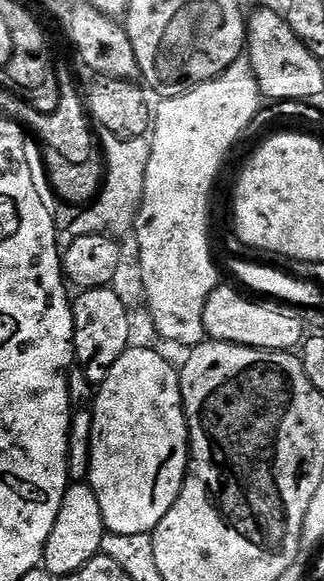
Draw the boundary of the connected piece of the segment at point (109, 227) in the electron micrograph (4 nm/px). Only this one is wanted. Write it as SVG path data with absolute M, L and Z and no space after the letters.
M101 131L99 135L99 147L105 150L103 154L103 182L101 190L96 199L84 208L82 215L77 215L73 219L74 236L78 235L109 235L117 233L120 227L132 228L137 222L137 214L143 201L143 189L145 188L145 166L149 160L150 140L144 139L120 139L115 137L115 133Z

